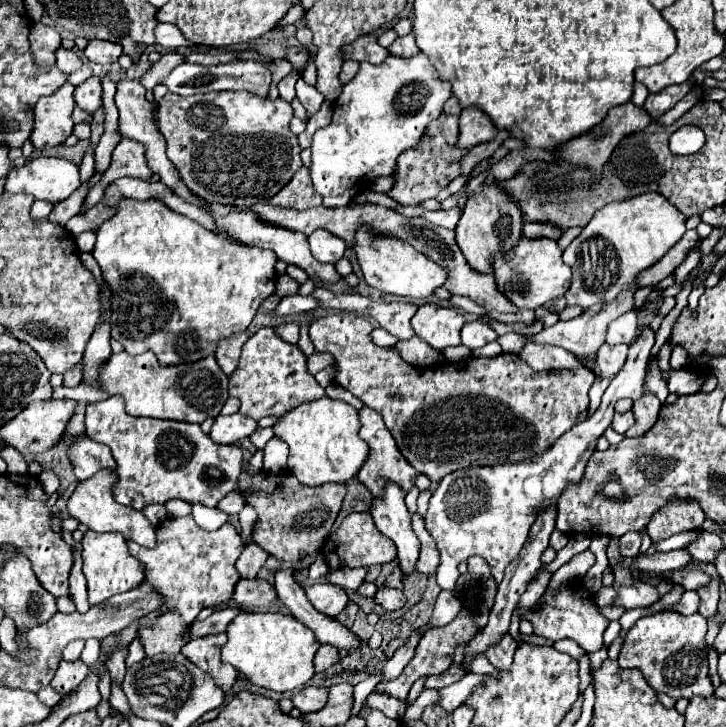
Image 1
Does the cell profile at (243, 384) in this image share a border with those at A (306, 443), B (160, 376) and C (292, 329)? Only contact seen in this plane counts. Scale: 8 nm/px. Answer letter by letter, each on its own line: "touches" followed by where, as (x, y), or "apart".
A: touches (301, 404)
B: touches (227, 387)
C: touches (280, 337)

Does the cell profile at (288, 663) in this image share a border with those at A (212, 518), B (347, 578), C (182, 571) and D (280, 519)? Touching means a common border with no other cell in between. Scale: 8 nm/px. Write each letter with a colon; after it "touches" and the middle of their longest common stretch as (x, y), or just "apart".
A: apart
B: apart
C: apart
D: apart

